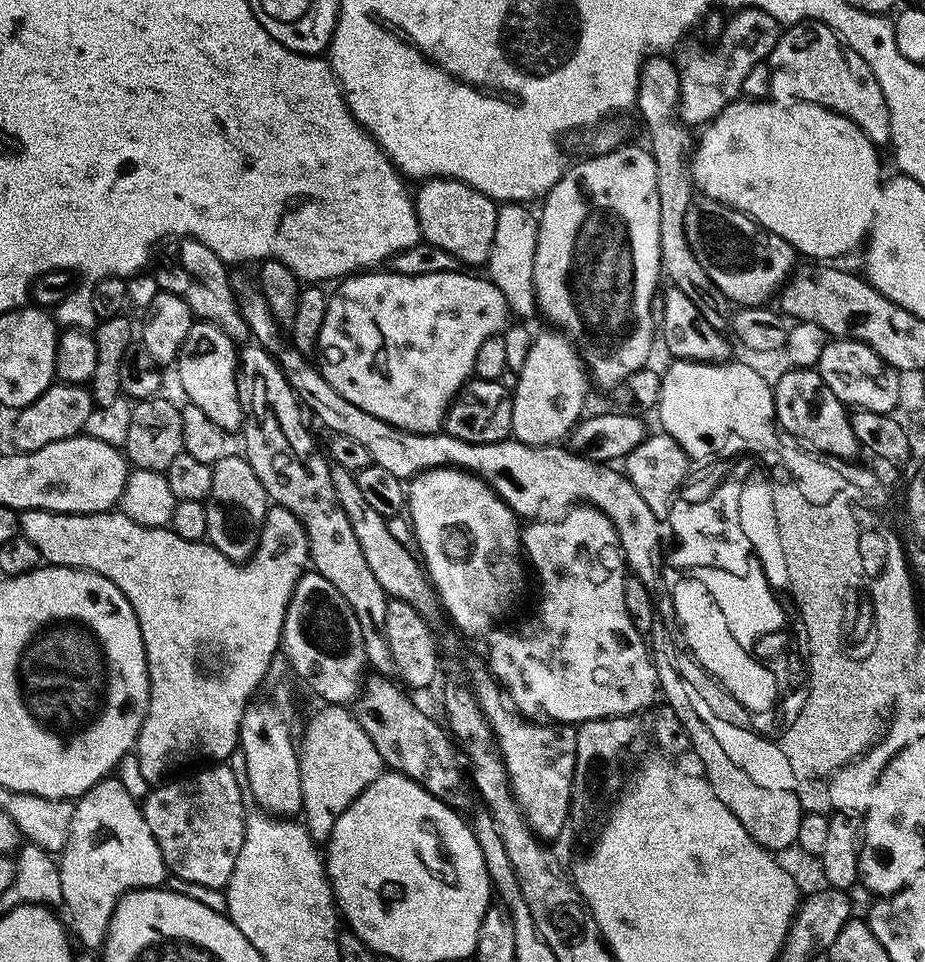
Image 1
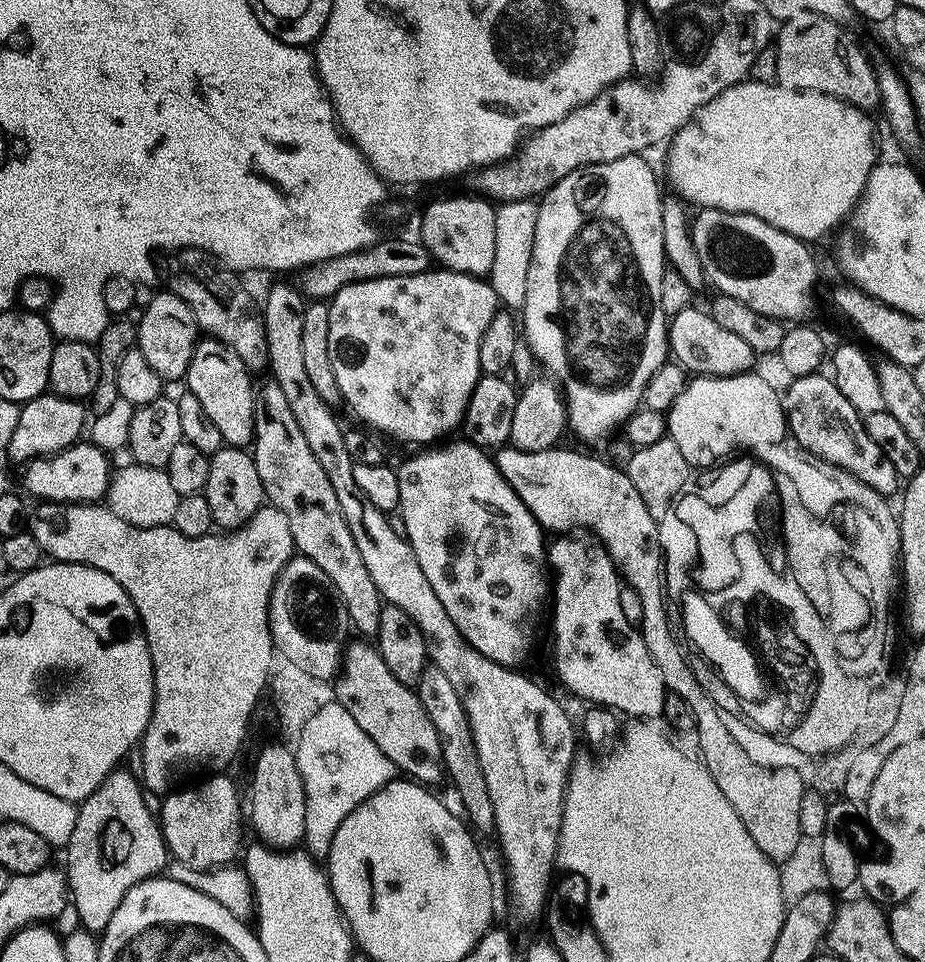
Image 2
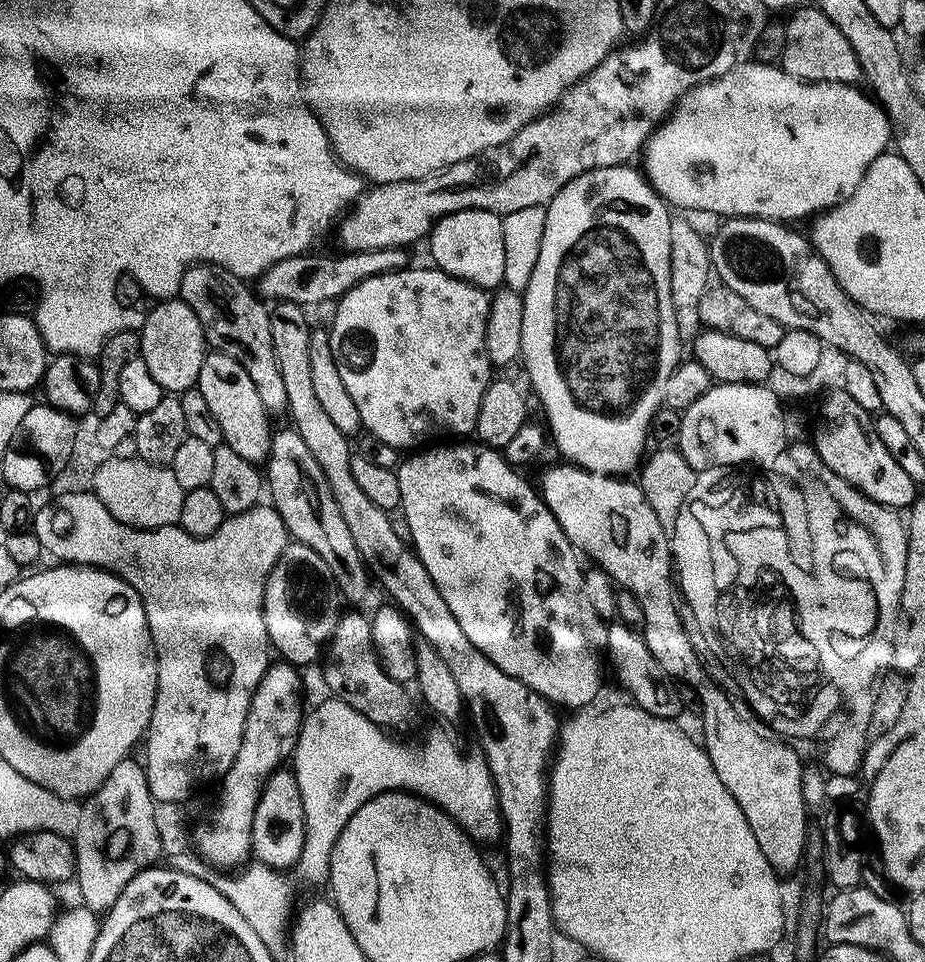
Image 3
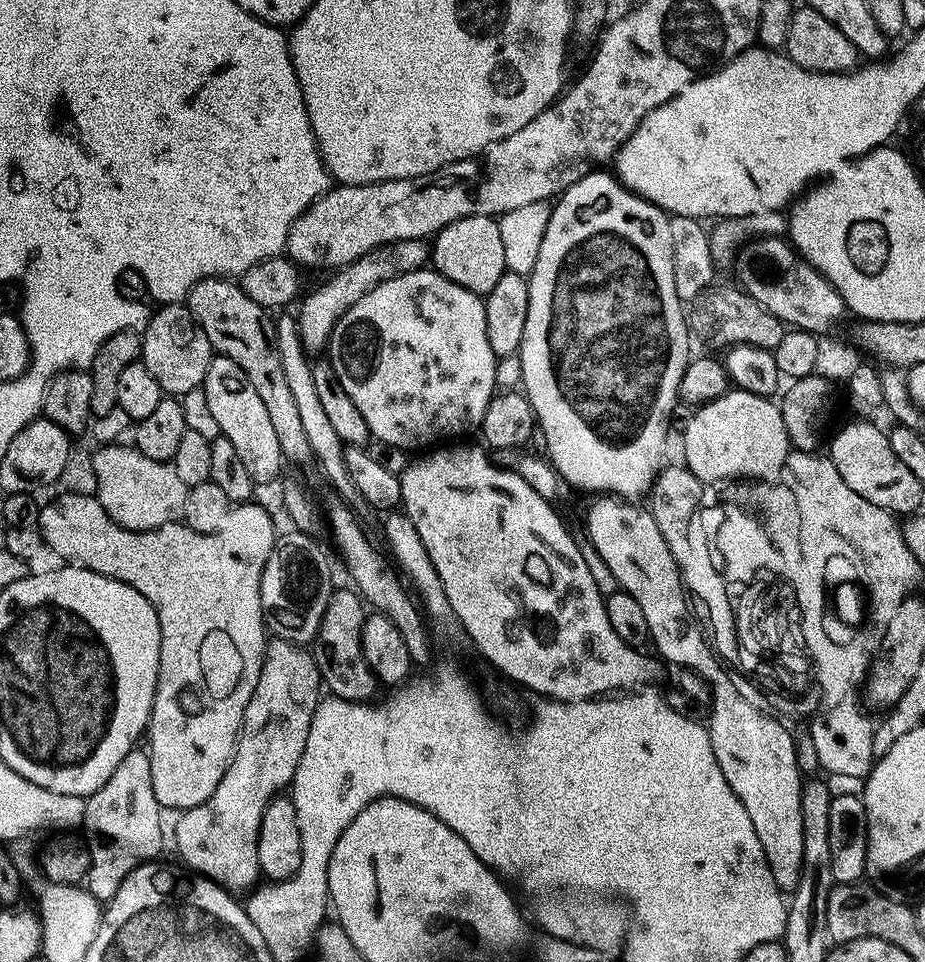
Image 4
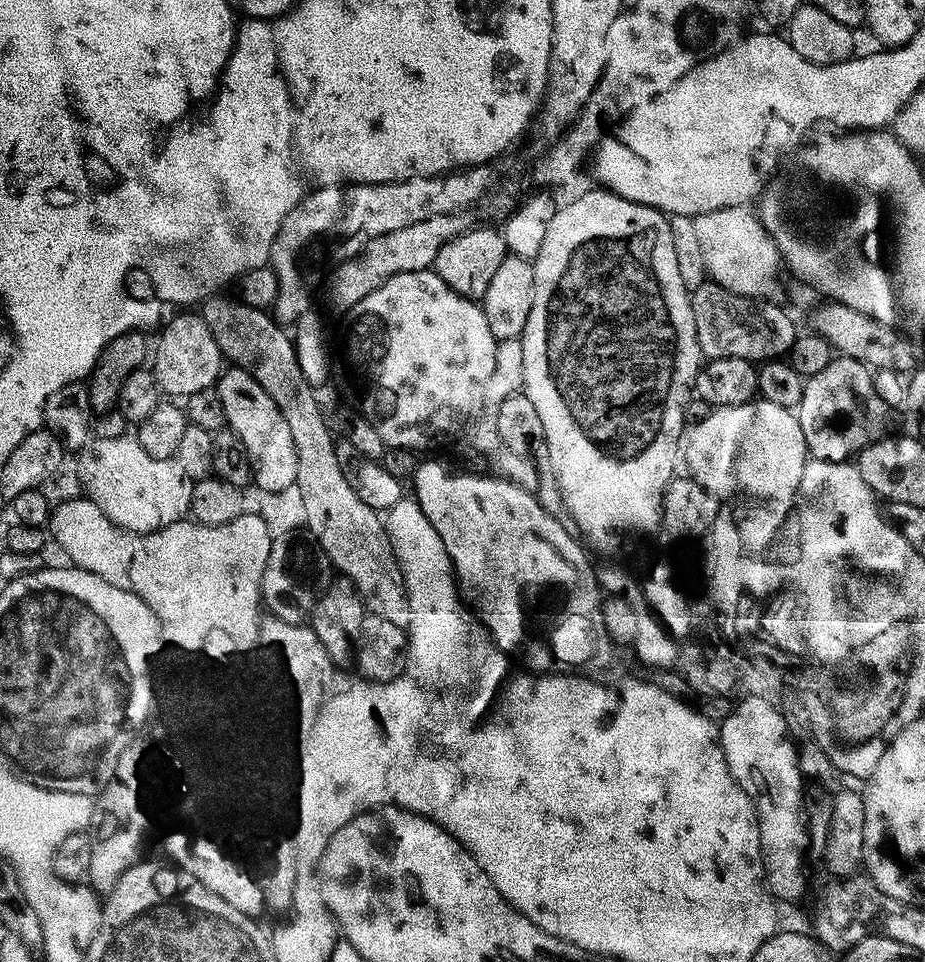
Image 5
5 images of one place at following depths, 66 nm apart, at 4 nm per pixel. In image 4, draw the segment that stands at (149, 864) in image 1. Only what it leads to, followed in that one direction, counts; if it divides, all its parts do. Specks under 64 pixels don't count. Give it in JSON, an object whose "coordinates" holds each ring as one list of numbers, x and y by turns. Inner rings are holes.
{"coordinates":[[134,750,126,758,122,758,122,766,114,770,114,778,102,790,98,790,93,796,87,797,84,806,83,831,88,831,86,843,88,853,92,859,92,865,88,871,86,881,87,891,92,893,95,900,111,902,122,890,122,882,134,874,143,864,151,864,159,861,160,851,166,848,162,826,160,825,160,803,154,794,154,774,150,770,150,755,147,751]]}

